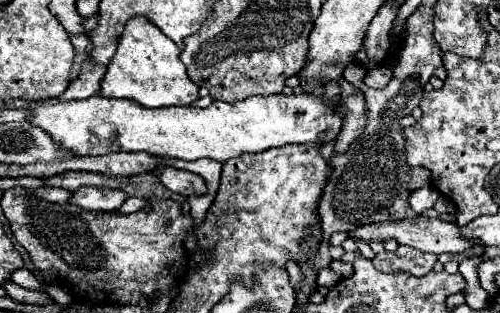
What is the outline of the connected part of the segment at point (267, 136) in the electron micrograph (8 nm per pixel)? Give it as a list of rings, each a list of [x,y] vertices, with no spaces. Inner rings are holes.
[[[99,94],[85,100],[61,102],[59,98],[49,98],[43,102],[31,102],[31,122],[45,128],[63,148],[73,150],[77,156],[91,154],[103,156],[111,152],[149,152],[153,156],[181,158],[181,160],[199,160],[211,158],[217,162],[227,162],[241,154],[253,154],[269,148],[279,148],[285,144],[325,144],[333,140],[341,130],[341,118],[335,110],[323,100],[311,94],[277,94],[277,96],[253,96],[237,102],[213,102],[209,108],[185,108],[185,106],[169,106],[169,108],[143,108],[133,100],[117,100],[103,98]]]

